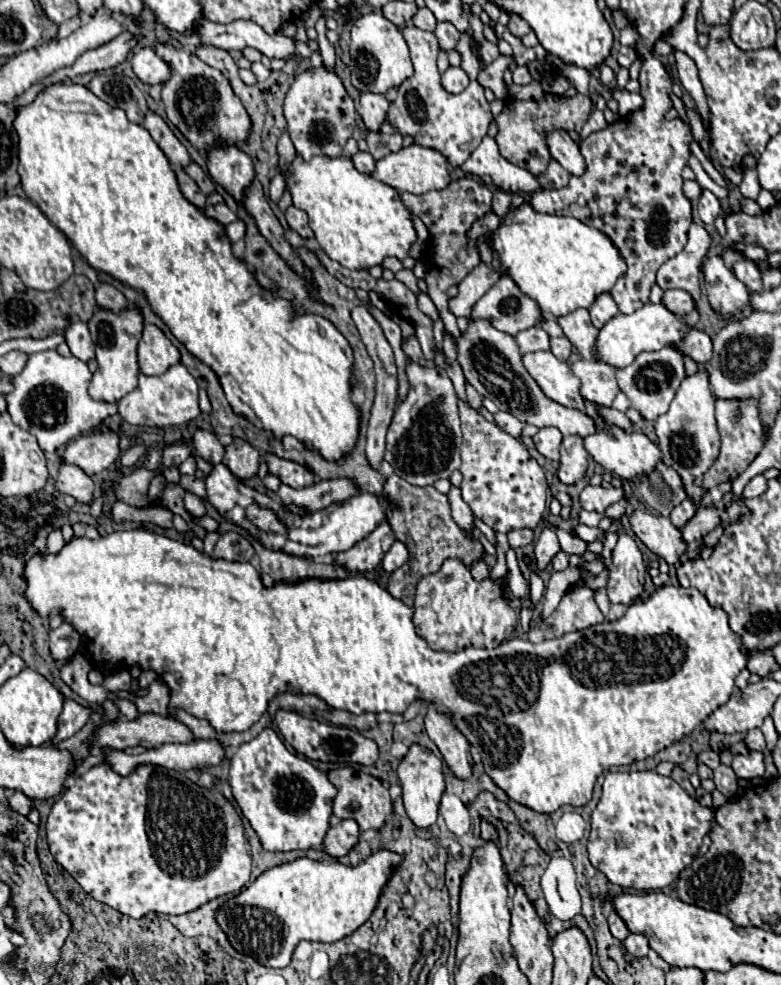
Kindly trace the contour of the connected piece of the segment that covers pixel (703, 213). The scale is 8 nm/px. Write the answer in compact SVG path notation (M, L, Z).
M702 191L698 201L698 213L704 223L714 223L714 219L720 215L720 201L712 191Z

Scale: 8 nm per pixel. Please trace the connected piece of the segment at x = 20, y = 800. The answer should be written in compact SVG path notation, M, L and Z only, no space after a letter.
M10 793L8 795L8 805L12 811L20 813L20 815L28 815L28 811L32 809L32 801L28 797L24 797L24 793Z

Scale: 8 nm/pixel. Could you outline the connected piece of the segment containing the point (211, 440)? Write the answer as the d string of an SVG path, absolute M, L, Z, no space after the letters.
M198 429L192 439L194 439L194 451L196 451L198 457L206 459L212 465L216 465L216 463L222 461L224 447L222 447L222 443L218 441L218 437L212 431Z

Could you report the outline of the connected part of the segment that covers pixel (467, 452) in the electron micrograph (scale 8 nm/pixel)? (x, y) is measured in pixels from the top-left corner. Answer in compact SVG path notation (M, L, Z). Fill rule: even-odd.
M458 399L458 413L464 433L464 441L460 447L460 471L464 479L460 489L472 513L498 533L508 533L514 529L536 529L546 509L548 491L542 467L516 437L486 421L462 399Z

